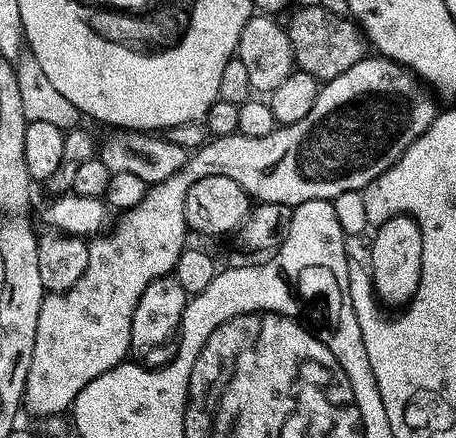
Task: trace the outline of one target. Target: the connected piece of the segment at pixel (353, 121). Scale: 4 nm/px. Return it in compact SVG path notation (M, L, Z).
M368 56L360 64L356 64L356 68L348 68L348 72L344 72L344 76L340 76L336 80L325 83L319 89L318 99L312 108L312 112L308 112L308 116L304 116L304 120L293 122L291 126L282 126L274 130L272 136L260 136L260 140L252 140L252 136L244 136L243 134L233 134L232 136L224 136L223 138L210 138L205 145L193 151L188 160L188 164L184 164L184 168L176 176L172 176L172 180L164 180L160 184L149 187L144 196L144 200L140 200L140 204L136 204L131 210L125 211L121 215L122 218L118 222L118 227L114 231L103 233L101 236L95 237L90 242L90 255L88 256L88 272L84 272L84 276L80 280L80 284L76 284L76 288L72 288L67 294L50 294L42 302L40 308L39 324L36 328L36 352L32 360L32 372L28 376L28 388L26 389L26 400L24 403L25 413L35 414L38 418L50 418L53 414L62 414L71 409L74 401L80 396L80 392L84 392L84 388L88 388L88 384L92 384L92 380L96 380L100 376L104 376L108 372L112 372L117 366L123 365L131 357L132 351L132 320L136 316L136 308L140 304L140 296L144 294L156 280L171 277L172 270L166 265L177 264L180 256L188 248L186 242L186 234L191 233L190 225L186 222L186 205L188 204L188 192L192 192L194 185L200 180L204 180L208 176L228 176L239 180L248 181L248 193L255 203L265 204L268 206L289 206L297 208L308 204L312 200L324 200L325 202L333 202L334 199L344 195L345 193L356 193L368 188L368 184L372 184L380 176L384 176L384 172L388 172L395 164L404 156L404 152L408 152L408 148L412 148L412 144L416 140L420 140L420 136L424 136L424 132L428 132L428 128L432 128L432 124L438 119L440 106L436 101L435 95L416 77L414 71L407 70L405 66L398 62L391 62L389 58L381 56Z

